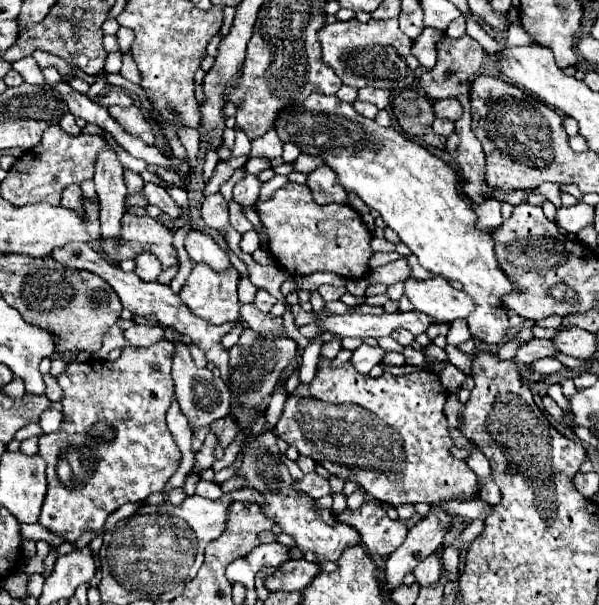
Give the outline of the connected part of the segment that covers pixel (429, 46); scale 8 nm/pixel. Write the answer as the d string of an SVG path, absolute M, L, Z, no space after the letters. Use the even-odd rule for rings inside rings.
M423 29L423 33L413 41L411 53L419 59L421 67L431 69L435 65L435 57L437 57L435 43L441 39L441 35L443 33L437 31L437 29Z

